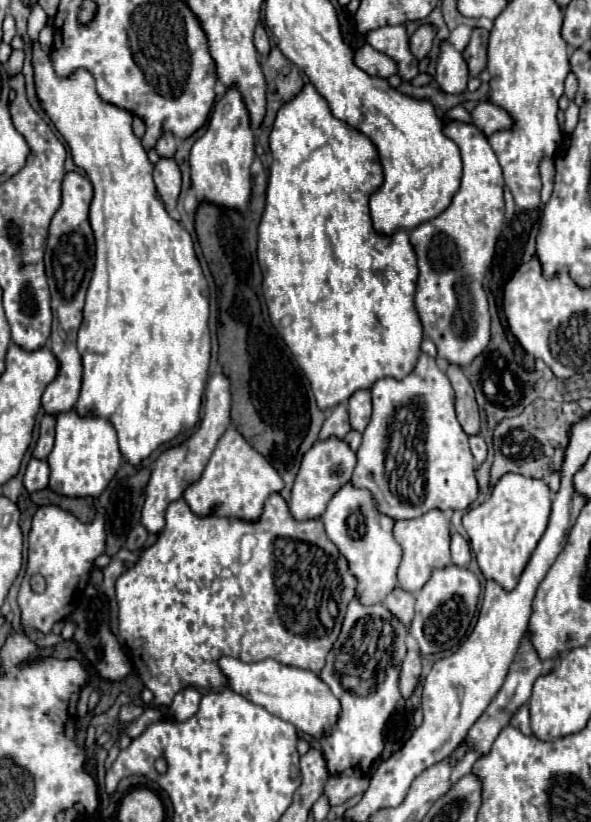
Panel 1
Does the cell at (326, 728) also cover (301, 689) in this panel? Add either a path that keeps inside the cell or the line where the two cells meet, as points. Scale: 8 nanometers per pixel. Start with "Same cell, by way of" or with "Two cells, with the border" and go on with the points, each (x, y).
Same cell, by way of (316, 701), (307, 699)

